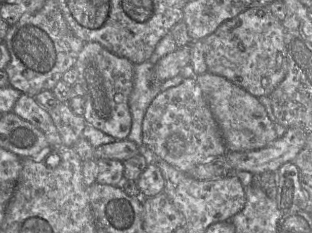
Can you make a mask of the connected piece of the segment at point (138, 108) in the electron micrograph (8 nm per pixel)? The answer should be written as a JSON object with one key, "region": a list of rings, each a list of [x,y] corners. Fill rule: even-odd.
{"region":[[[150,61],[134,66],[133,90],[129,97],[132,126],[127,140],[134,142],[139,148],[143,147],[142,123],[145,113],[161,92],[161,84],[154,76],[154,64]]]}

